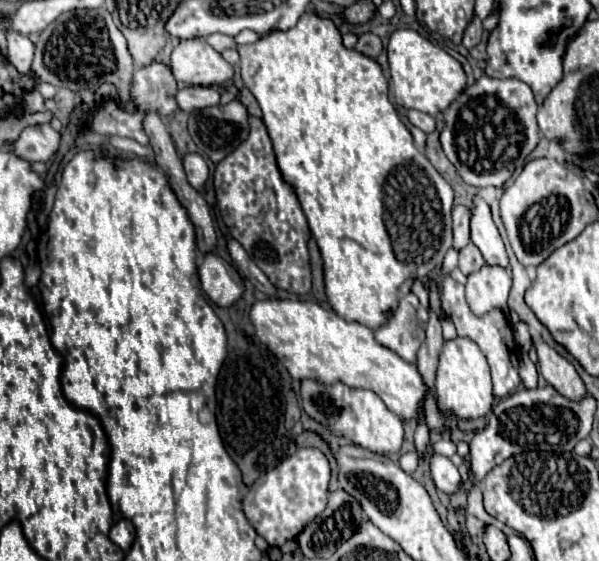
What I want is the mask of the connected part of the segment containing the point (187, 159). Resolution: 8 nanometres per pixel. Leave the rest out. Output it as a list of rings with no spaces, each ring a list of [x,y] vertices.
[[[186,154],[182,158],[184,162],[184,170],[186,170],[186,176],[188,176],[188,182],[200,190],[204,186],[204,182],[208,180],[208,164],[206,160],[200,156],[200,154]]]

